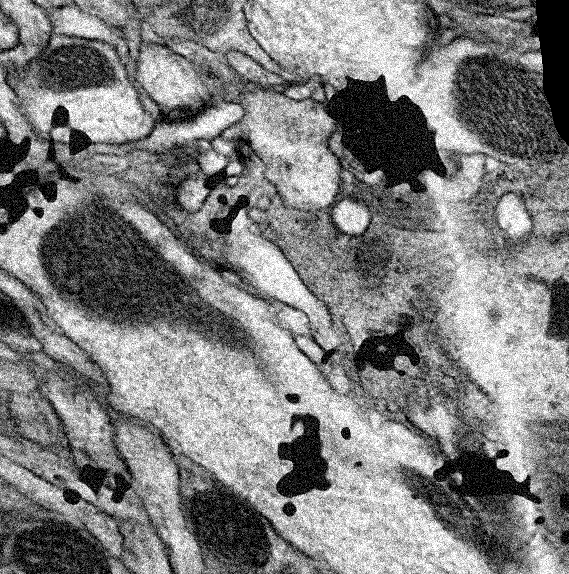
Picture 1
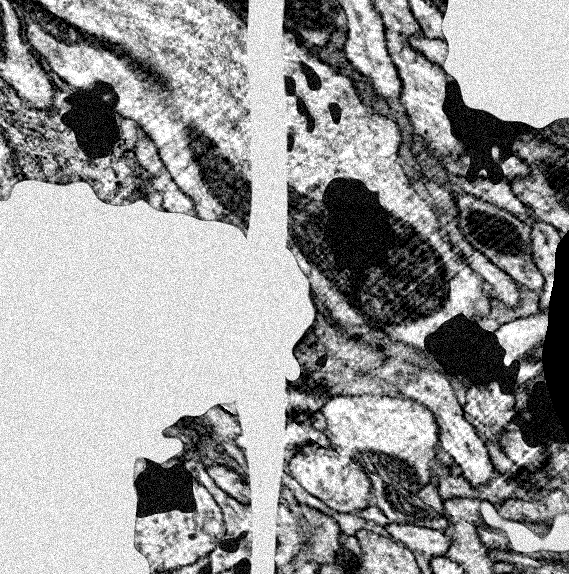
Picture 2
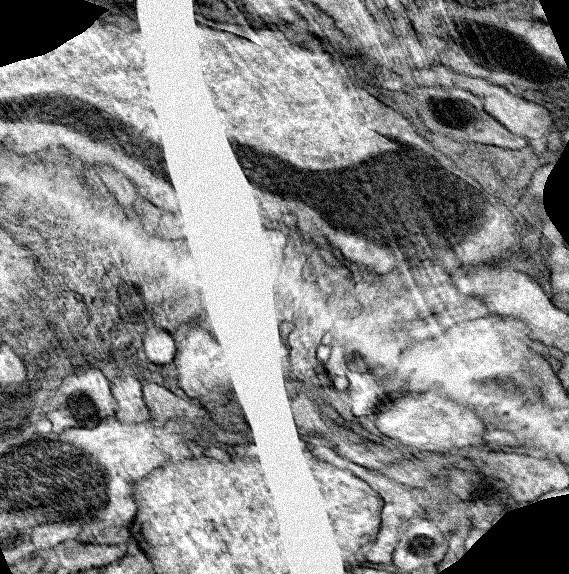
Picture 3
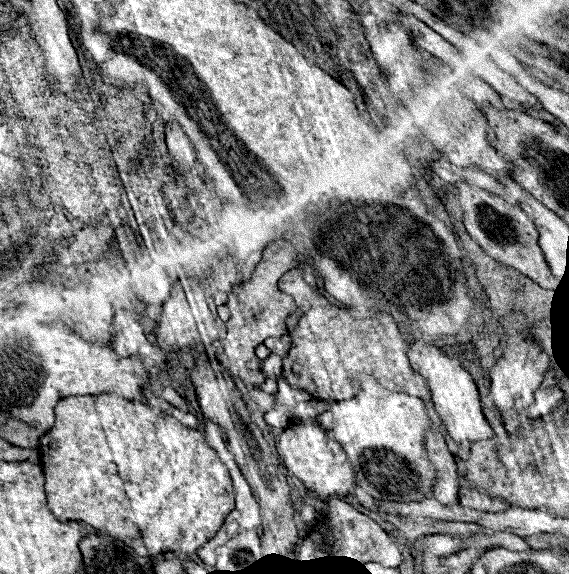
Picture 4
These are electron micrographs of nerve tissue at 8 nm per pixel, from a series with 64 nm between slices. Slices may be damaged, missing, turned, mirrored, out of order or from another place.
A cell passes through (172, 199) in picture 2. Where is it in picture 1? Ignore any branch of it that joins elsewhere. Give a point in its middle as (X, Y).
(296, 320)

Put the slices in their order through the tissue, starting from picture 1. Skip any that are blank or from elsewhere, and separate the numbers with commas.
1, 2, 3, 4

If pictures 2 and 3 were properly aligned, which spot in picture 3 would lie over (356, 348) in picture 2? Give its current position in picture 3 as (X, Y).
(407, 293)

